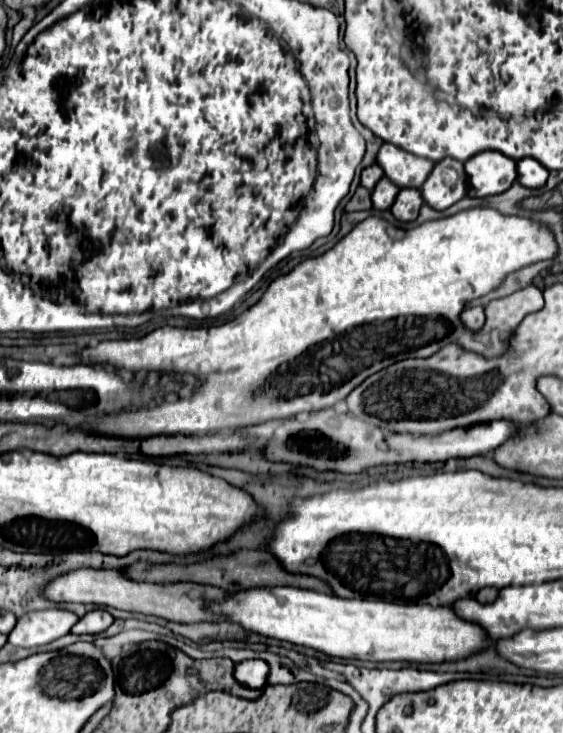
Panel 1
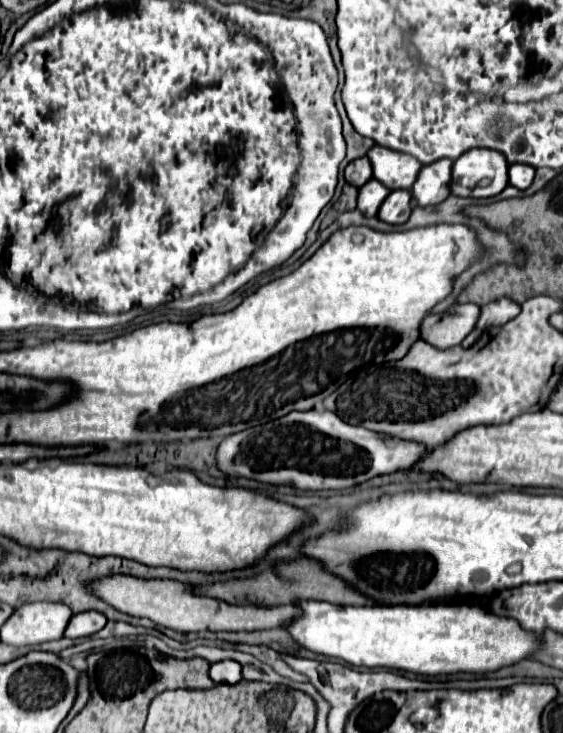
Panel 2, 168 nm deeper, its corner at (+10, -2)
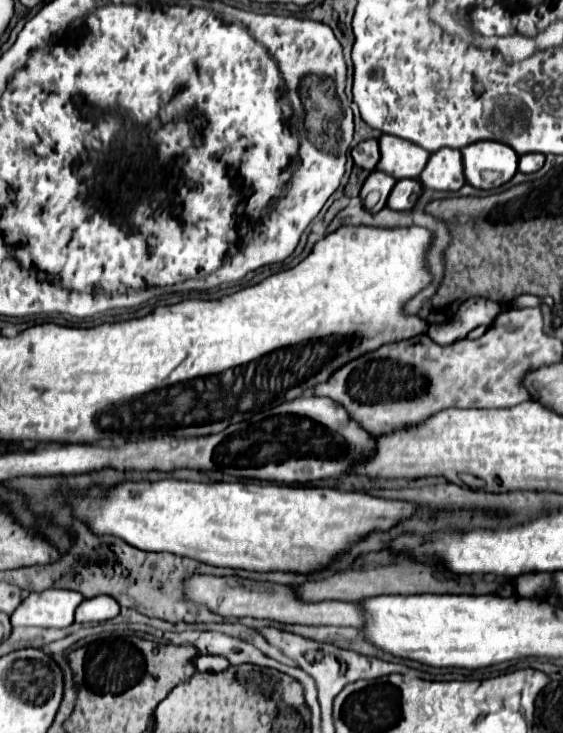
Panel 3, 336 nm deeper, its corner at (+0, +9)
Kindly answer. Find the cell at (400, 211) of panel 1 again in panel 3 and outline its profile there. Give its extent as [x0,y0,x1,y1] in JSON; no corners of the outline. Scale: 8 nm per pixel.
[386,179,424,211]

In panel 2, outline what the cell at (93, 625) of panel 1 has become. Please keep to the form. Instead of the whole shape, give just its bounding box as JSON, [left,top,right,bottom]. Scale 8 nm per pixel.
[64,610,108,638]

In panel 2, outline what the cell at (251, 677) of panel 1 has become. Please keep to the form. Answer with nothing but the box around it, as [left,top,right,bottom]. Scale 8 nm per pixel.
[210,660,242,684]

